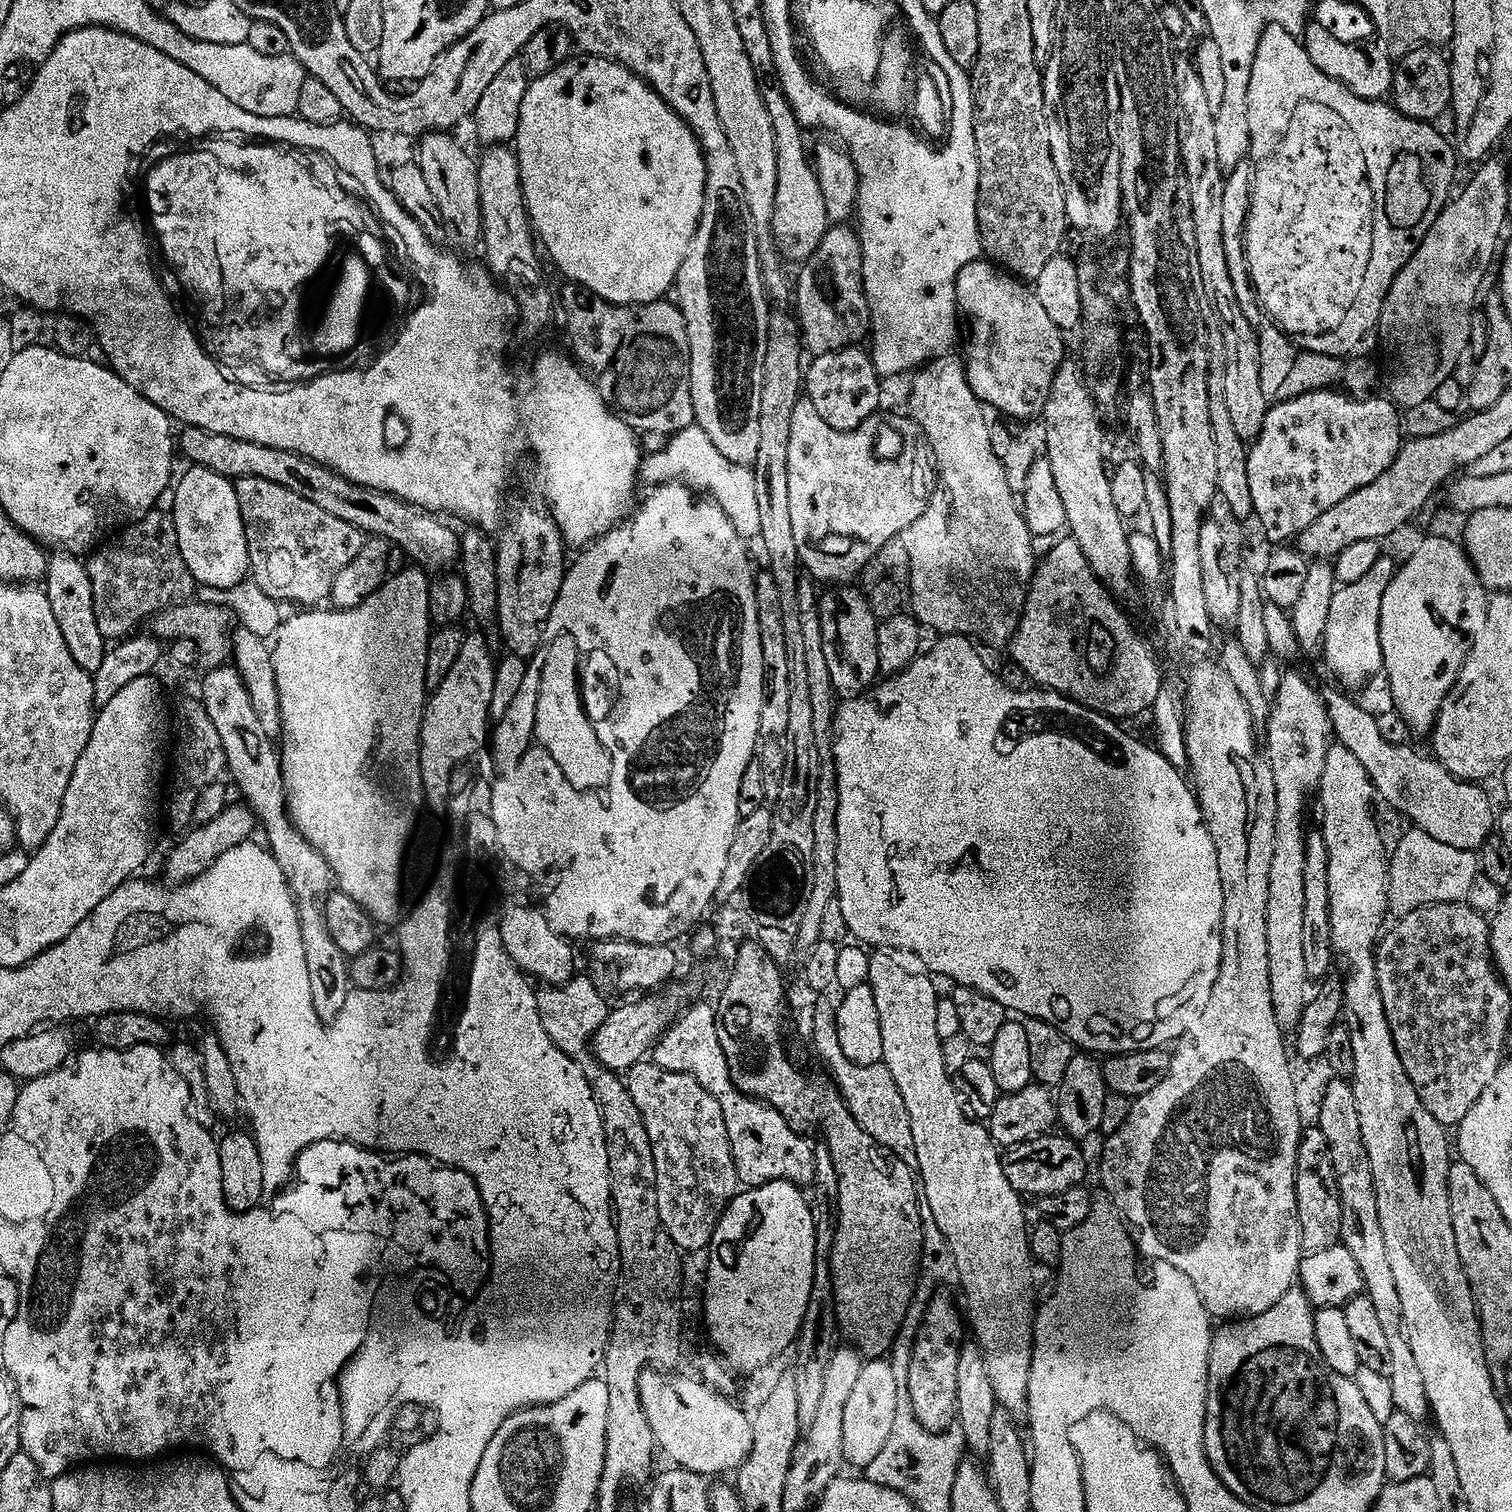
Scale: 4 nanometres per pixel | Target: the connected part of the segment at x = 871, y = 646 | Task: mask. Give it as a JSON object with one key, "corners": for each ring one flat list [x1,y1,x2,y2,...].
{"corners":[[836,586,819,597,820,629,822,630,823,650,825,651,826,666,829,667,832,688,843,699,855,699,865,695,873,687,881,675,878,666,878,630,880,624,870,610,867,595,863,591,852,588,856,586]]}

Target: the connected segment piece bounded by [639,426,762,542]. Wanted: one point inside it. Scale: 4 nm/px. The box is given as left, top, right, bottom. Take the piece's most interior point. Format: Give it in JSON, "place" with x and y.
{"place":[690,457]}

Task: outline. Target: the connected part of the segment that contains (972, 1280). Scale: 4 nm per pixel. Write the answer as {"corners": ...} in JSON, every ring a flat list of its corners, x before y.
{"corners":[[887,951,877,952,880,953,870,955,867,983,874,990,878,1022,882,1022,882,1062,888,1067,890,1074,894,1074,894,1082,898,1082,898,1090,902,1090,902,1098,910,1114,910,1130,914,1134,914,1150,918,1154,915,1167,922,1185,922,1200,926,1205,927,1215,938,1226,951,1255,955,1275,960,1275,960,1284,968,1299,966,1316,970,1321,970,1328,976,1331,975,1343,980,1345,986,1358,986,1366,990,1369,990,1382,994,1382,996,1403,1009,1413,1023,1413,1028,1406,1030,1366,1034,1358,1038,1311,1038,1300,1036,1304,1032,1297,1034,1257,1030,1243,1030,1223,1024,1217,1025,1201,1014,1190,1014,1186,1010,1186,1004,1173,1001,1153,989,1129,966,1115,953,1077,948,1077,948,1064,944,1061,946,1044,938,1038,938,1030,934,1026,941,997,931,984,933,981,927,975,919,976,918,973,903,968,894,957,884,953]]}

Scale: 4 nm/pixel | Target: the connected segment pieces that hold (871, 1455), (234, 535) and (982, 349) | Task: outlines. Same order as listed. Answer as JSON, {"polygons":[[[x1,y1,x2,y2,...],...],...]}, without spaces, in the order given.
{"polygons":[[[891,1359,868,1360,846,1405,842,1429,844,1459,858,1470,864,1470,885,1449,897,1415,897,1391,901,1377,892,1369]],[[195,466,189,467,189,472,181,478,180,484,175,485,177,492,177,502,174,505,174,510,171,517,176,522,176,529,178,530,178,546,182,550,182,558,186,558,186,566,190,566,190,574,196,579,197,585,204,585,206,587,230,588,238,586,239,583,249,579,250,565,248,562,248,543,246,542,246,530,242,522,242,510,238,506,238,494,236,493,236,485,233,481,228,480,224,476,214,474,209,468,197,468]],[[981,258,970,262,964,269,958,274,956,279,956,302,959,311,972,323,972,341,968,344,968,360,966,359,966,371,968,373,968,381,970,386,974,390,974,394,980,400,980,403,985,406,991,406,997,408,1000,412,1005,412,1005,417,1013,420,1028,422,1031,416,1039,417,1044,411,1046,402,1048,401,1048,395,1050,394,1050,386,1054,382,1057,370,1060,369,1061,364,1066,359,1066,353,1064,353,1064,336,1065,333,1058,326,1054,326,1054,321,1050,318,1050,314,1046,314,1046,310,1042,307,1042,302,1038,302,1035,291,1025,281,1007,273,1003,268,989,262,987,259]]]}

